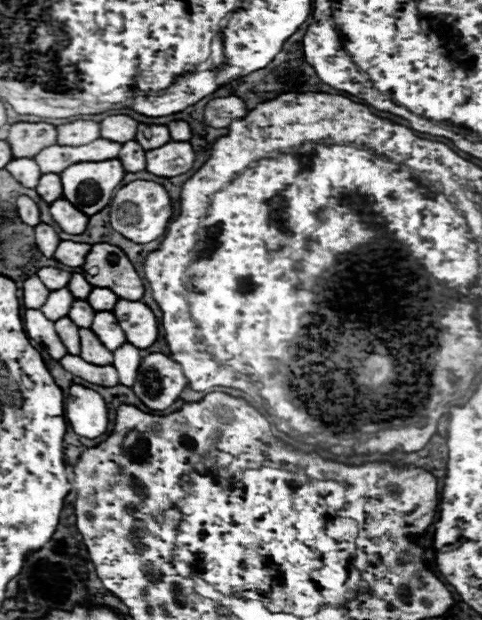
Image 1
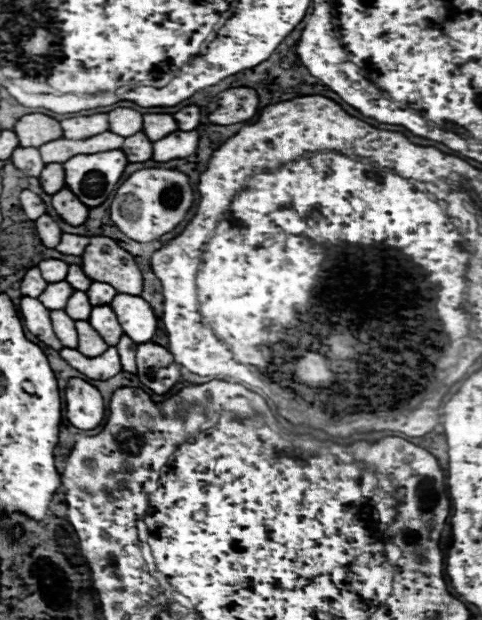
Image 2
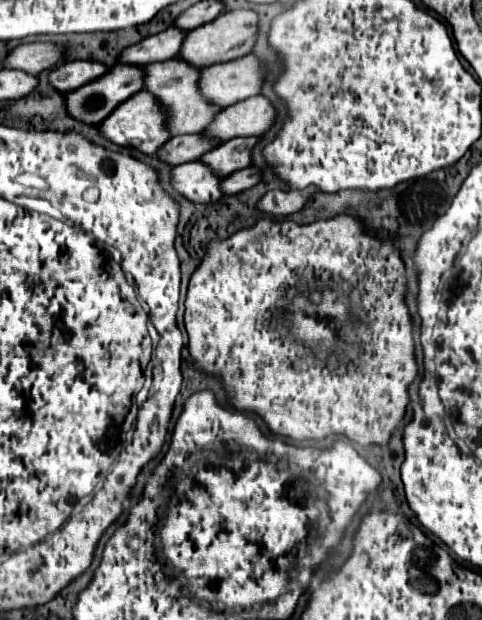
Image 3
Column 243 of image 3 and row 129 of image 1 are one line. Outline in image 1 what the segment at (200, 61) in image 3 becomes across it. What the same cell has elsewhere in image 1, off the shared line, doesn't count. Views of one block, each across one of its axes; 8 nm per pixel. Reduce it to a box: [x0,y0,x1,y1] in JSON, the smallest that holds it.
[8,122,56,158]

